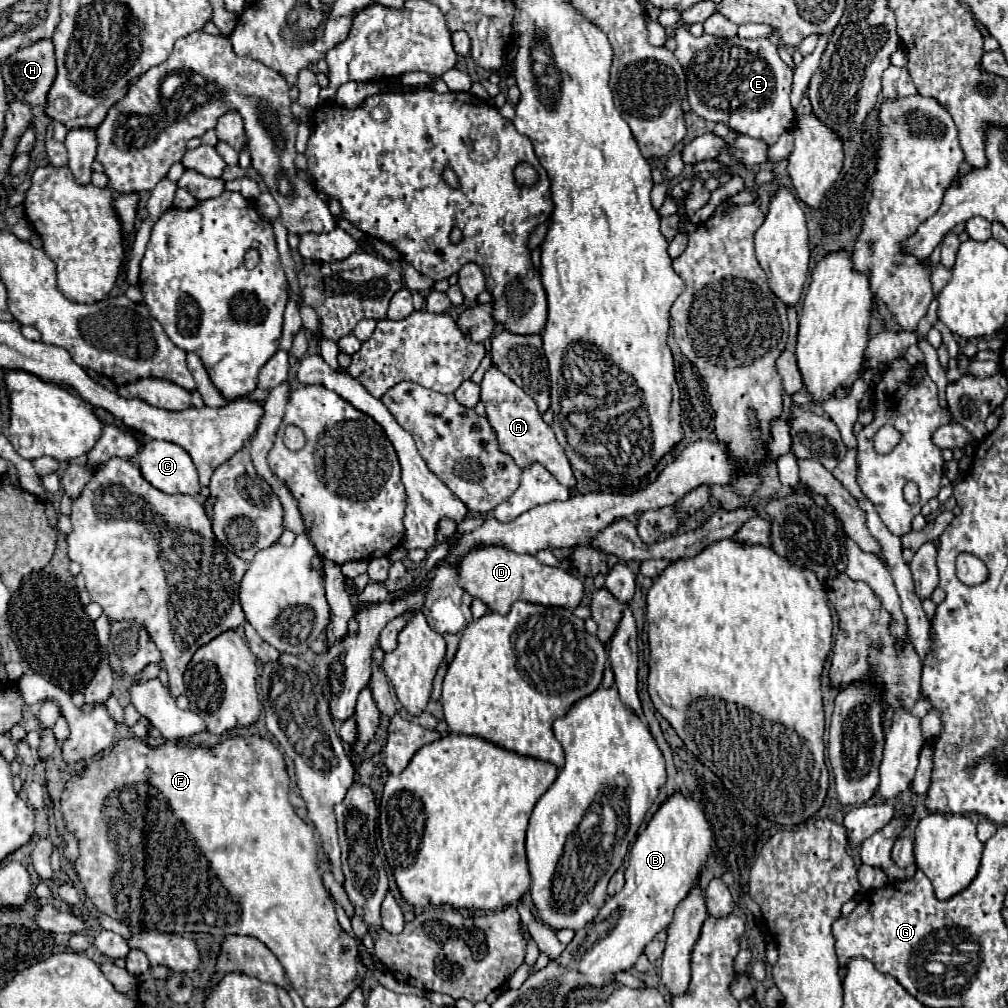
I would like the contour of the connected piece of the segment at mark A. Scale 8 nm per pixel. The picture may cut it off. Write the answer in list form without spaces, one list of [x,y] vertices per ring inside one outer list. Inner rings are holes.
[[[493,365],[485,371],[483,383],[481,383],[481,401],[485,403],[487,419],[493,427],[493,431],[497,433],[497,443],[499,443],[501,451],[505,451],[509,457],[513,457],[513,461],[521,469],[527,467],[529,463],[537,461],[561,485],[565,485],[569,489],[575,485],[575,477],[573,477],[571,465],[567,461],[565,449],[557,443],[553,429],[543,421],[533,399],[529,399],[529,395],[525,395],[525,391],[521,391],[521,387],[517,387],[507,375],[501,375],[501,371],[497,371],[497,367],[493,367]]]

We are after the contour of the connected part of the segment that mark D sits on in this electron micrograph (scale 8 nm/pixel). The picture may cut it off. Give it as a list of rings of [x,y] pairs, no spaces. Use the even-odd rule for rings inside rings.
[[[475,547],[467,551],[459,561],[459,587],[469,595],[485,601],[491,611],[501,615],[509,613],[513,601],[529,601],[537,605],[553,605],[575,609],[583,599],[583,581],[575,577],[571,571],[561,567],[549,567],[537,561],[535,555],[519,555],[505,547]]]

